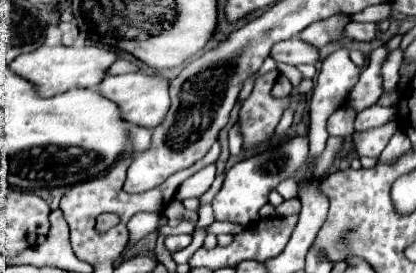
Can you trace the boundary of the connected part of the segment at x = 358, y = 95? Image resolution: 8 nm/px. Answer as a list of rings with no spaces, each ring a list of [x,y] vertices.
[[[383,44],[369,55],[369,65],[367,69],[363,69],[359,83],[353,87],[349,95],[349,105],[355,111],[363,111],[365,107],[373,105],[381,97],[381,65],[385,63],[389,53],[391,49]]]

